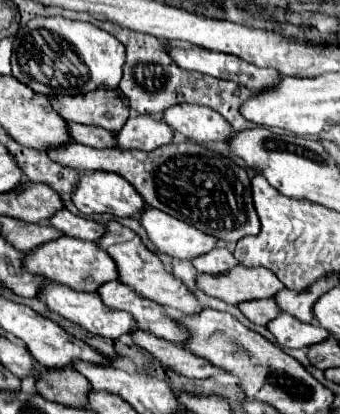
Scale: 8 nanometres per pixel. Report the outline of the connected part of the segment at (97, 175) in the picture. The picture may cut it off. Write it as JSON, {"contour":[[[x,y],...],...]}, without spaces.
{"contour":[[[107,171],[83,173],[73,191],[73,203],[85,215],[109,213],[115,217],[135,217],[147,207],[143,197],[125,177]]]}

